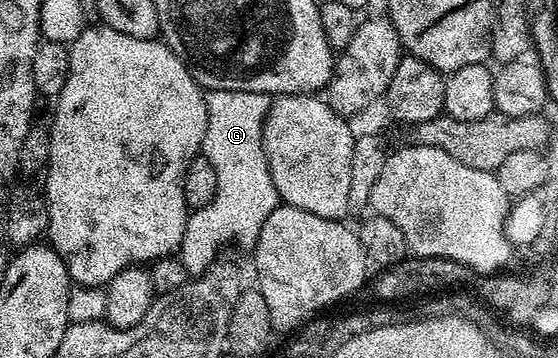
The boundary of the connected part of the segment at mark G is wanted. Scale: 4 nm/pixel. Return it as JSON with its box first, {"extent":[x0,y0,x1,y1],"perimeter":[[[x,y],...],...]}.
{"extent":[178,90,278,278],"perimeter":[[[218,90],[207,93],[208,121],[202,155],[214,166],[218,190],[214,198],[206,206],[195,209],[186,222],[178,259],[184,263],[189,277],[197,278],[209,271],[217,263],[220,247],[232,239],[240,244],[255,245],[262,222],[278,207],[263,146],[263,126],[269,105],[270,96],[266,92]]]}

